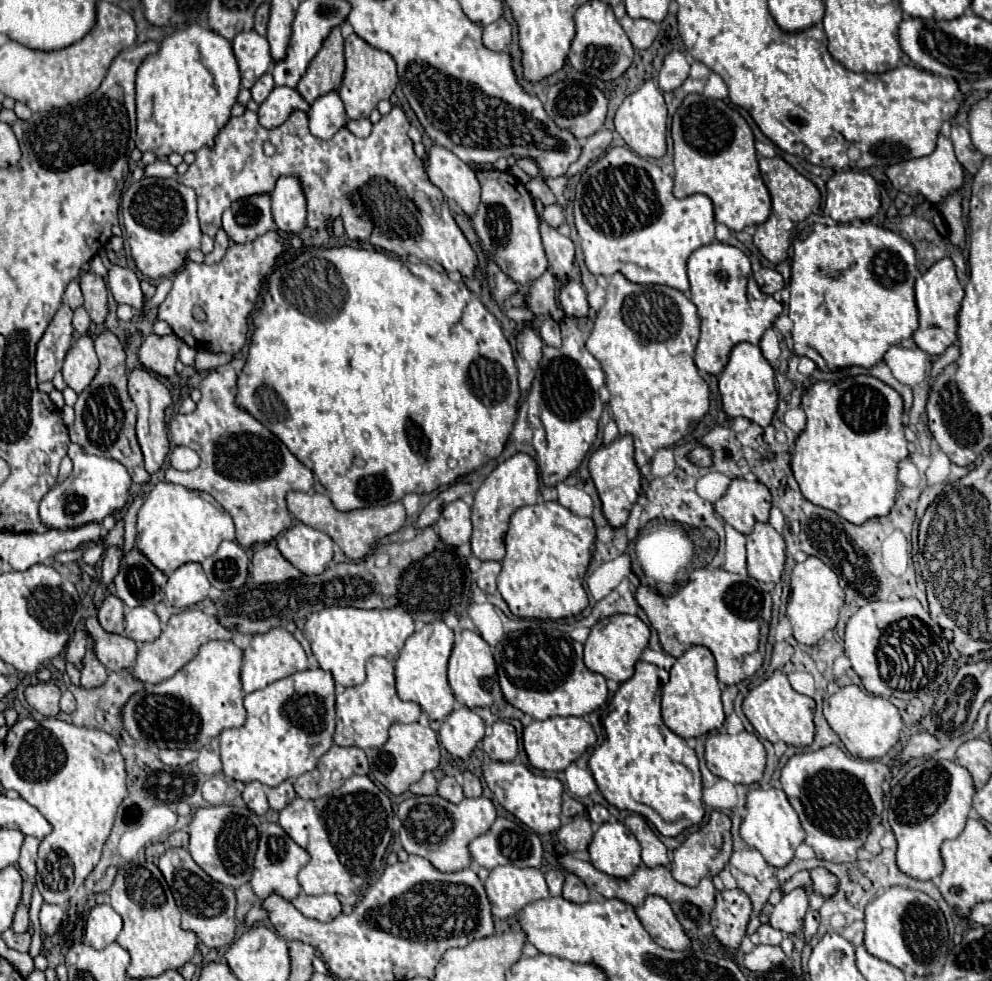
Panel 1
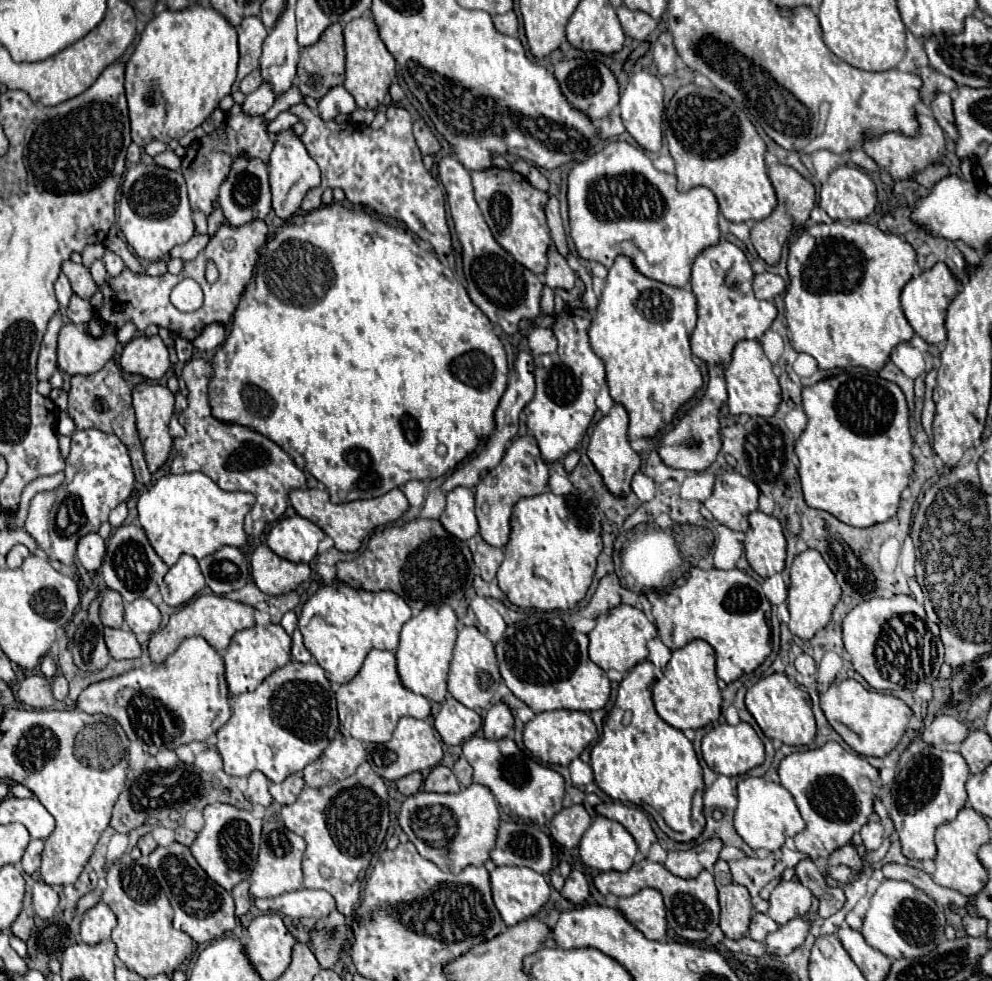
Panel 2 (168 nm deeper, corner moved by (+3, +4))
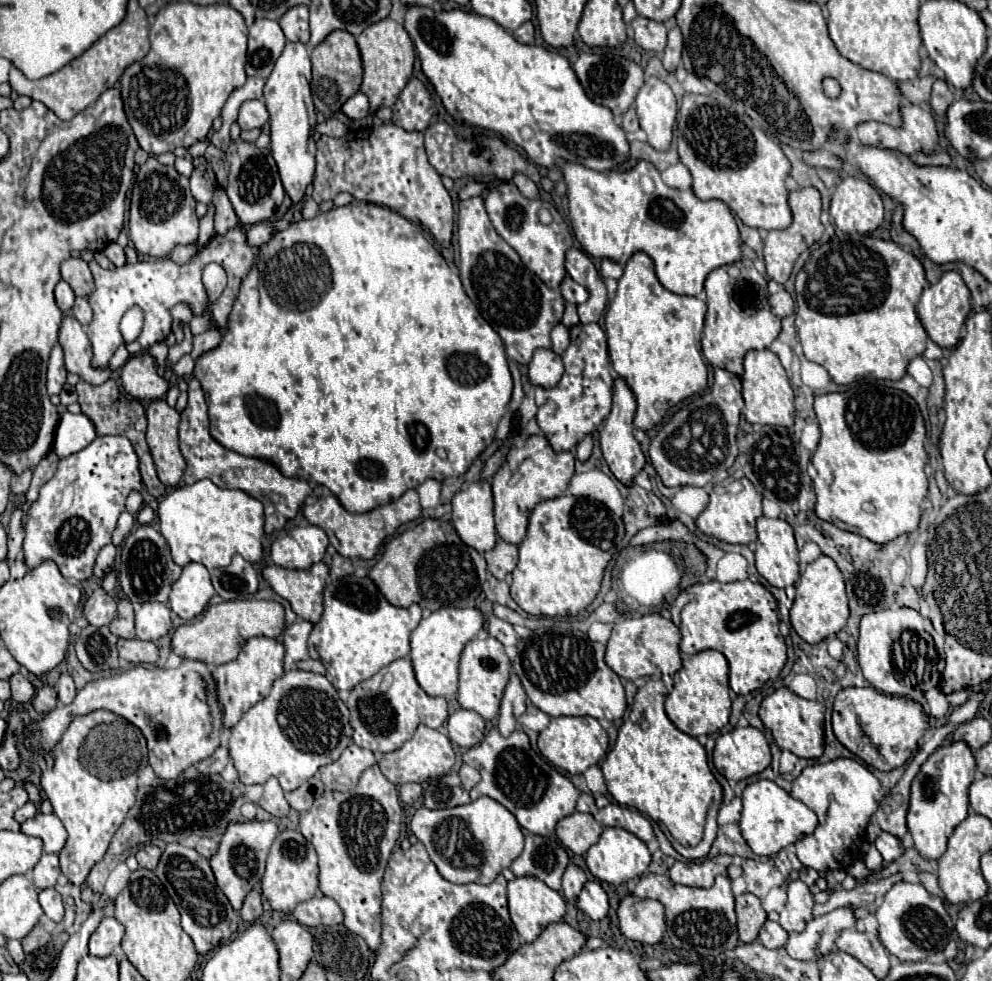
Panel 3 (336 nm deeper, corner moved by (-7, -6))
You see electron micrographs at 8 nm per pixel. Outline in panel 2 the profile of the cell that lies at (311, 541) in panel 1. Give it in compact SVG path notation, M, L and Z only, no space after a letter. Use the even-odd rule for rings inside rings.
M303 516L279 520L267 534L267 546L285 560L311 562L317 556L317 546L325 538L323 530Z

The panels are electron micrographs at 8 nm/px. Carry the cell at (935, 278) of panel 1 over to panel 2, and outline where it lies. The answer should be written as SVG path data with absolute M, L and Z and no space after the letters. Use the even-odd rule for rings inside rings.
M939 262L935 264L931 270L925 270L923 274L919 274L917 278L909 280L903 288L901 294L901 306L905 312L905 318L909 320L909 324L913 326L913 330L927 342L927 344L943 344L947 338L947 330L945 330L945 312L949 302L957 296L957 280L951 274L951 270Z

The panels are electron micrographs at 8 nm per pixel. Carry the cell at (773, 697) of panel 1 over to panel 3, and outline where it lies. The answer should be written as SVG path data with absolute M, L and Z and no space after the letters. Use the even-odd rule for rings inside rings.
M779 688L771 696L763 698L759 708L759 718L763 720L765 728L771 730L775 744L781 750L789 750L799 758L819 758L823 754L823 704L805 700L793 694L789 688Z

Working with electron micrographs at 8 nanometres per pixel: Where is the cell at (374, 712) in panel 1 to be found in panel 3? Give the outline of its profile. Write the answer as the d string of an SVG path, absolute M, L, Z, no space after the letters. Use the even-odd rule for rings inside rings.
M399 658L383 666L369 680L359 682L351 690L347 708L351 714L349 722L353 728L353 742L373 752L393 752L413 736L419 724L441 728L449 716L445 698L431 698L421 690L421 686L417 686L409 658Z

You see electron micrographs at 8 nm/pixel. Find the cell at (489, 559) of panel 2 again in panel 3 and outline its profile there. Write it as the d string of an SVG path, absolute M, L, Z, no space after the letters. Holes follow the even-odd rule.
M499 538L495 548L485 552L485 560L487 560L487 570L497 580L505 580L507 574L511 574L517 566L517 548L513 544L501 542L501 538Z

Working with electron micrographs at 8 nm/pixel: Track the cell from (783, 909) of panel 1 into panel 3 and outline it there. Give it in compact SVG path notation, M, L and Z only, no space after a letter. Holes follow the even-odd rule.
M793 880L787 886L787 906L781 912L779 924L787 932L801 932L813 918L813 894L801 880Z

